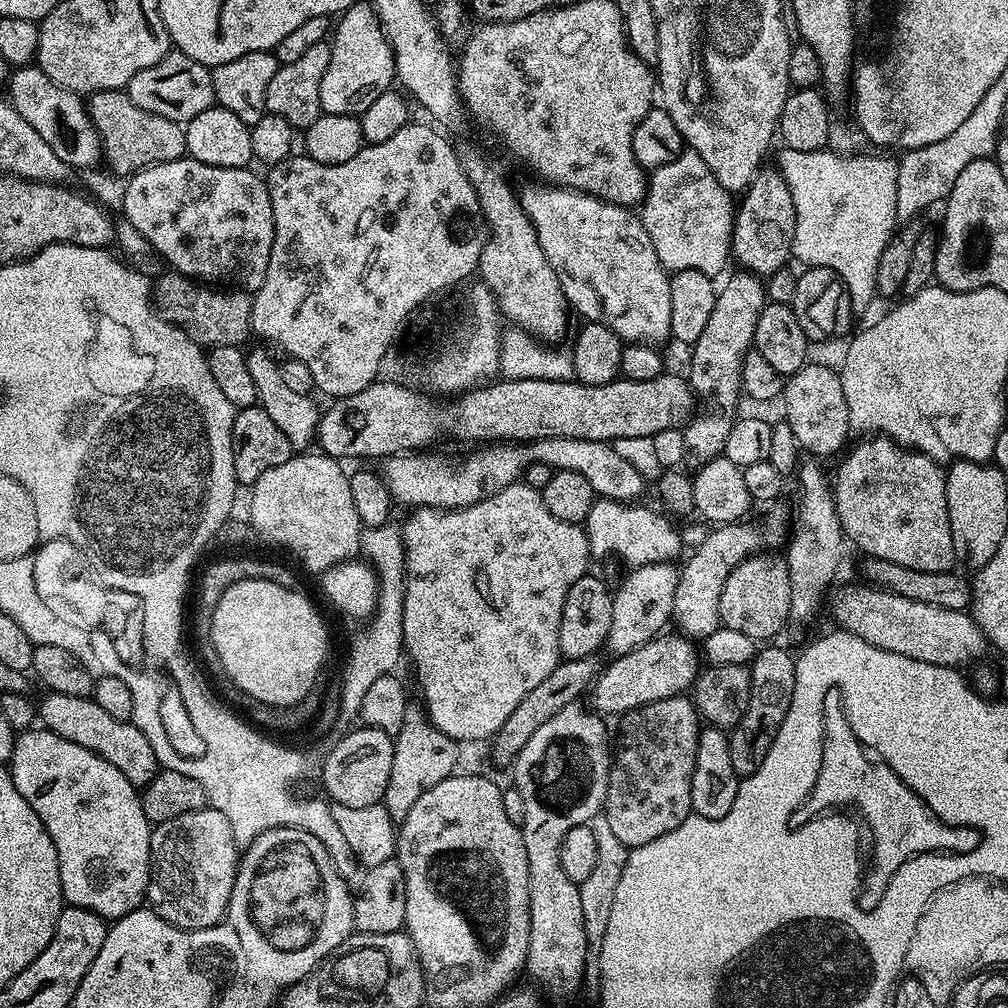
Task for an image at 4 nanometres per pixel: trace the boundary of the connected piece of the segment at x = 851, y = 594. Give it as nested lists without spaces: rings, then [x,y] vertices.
[[[848,588],[832,604],[832,612],[841,629],[890,654],[959,669],[960,664],[975,665],[986,649],[984,631],[968,612],[942,610],[930,602],[914,602],[898,594],[876,588]]]

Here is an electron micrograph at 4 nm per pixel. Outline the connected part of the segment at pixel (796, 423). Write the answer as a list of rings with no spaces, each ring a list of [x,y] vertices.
[[[815,362],[805,364],[793,376],[787,377],[782,400],[785,401],[783,419],[790,430],[794,430],[794,438],[798,438],[805,453],[810,452],[808,454],[816,458],[832,456],[849,443],[850,414],[846,406],[846,394],[842,394],[840,374],[835,367],[827,368]]]

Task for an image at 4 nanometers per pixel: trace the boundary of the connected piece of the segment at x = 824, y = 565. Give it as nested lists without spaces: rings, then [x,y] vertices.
[[[812,458],[807,460],[799,465],[796,472],[798,506],[792,538],[788,544],[788,552],[786,551],[784,556],[790,570],[789,619],[793,625],[808,623],[819,610],[824,592],[840,564],[842,546],[846,544],[829,477],[827,480],[819,461]]]

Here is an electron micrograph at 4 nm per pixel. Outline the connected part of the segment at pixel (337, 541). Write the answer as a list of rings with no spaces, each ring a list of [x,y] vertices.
[[[312,454],[293,455],[282,465],[266,470],[250,488],[252,505],[247,515],[261,537],[281,544],[310,571],[323,574],[336,564],[351,561],[360,552],[362,525],[358,510],[354,510],[345,465],[323,454],[308,455]]]

